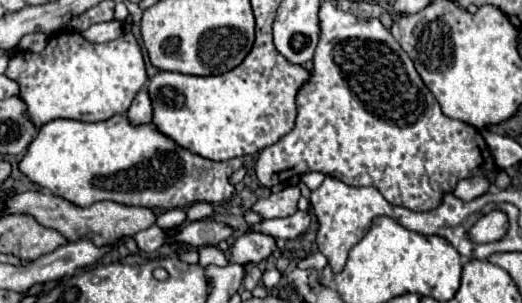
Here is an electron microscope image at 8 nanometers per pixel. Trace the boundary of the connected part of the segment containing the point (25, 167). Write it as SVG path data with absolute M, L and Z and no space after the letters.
M117 114L109 120L87 124L79 120L51 120L39 128L33 144L27 148L25 158L19 162L19 170L35 184L47 188L55 196L61 196L75 206L91 206L99 200L111 200L127 206L145 206L159 210L187 208L195 202L225 202L233 196L235 186L229 182L243 162L231 158L227 162L207 160L191 150L179 146L169 136L161 134L153 122L149 124L131 124L127 114Z

